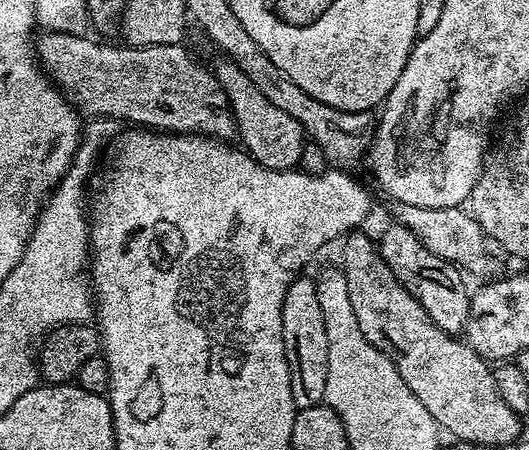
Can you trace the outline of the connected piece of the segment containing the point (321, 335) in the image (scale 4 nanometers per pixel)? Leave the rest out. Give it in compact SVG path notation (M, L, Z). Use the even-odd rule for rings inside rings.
M296 277L290 283L282 306L282 336L288 361L288 373L292 377L292 401L295 408L319 406L324 400L324 385L328 385L328 329L324 309L320 309L318 285L313 278Z

